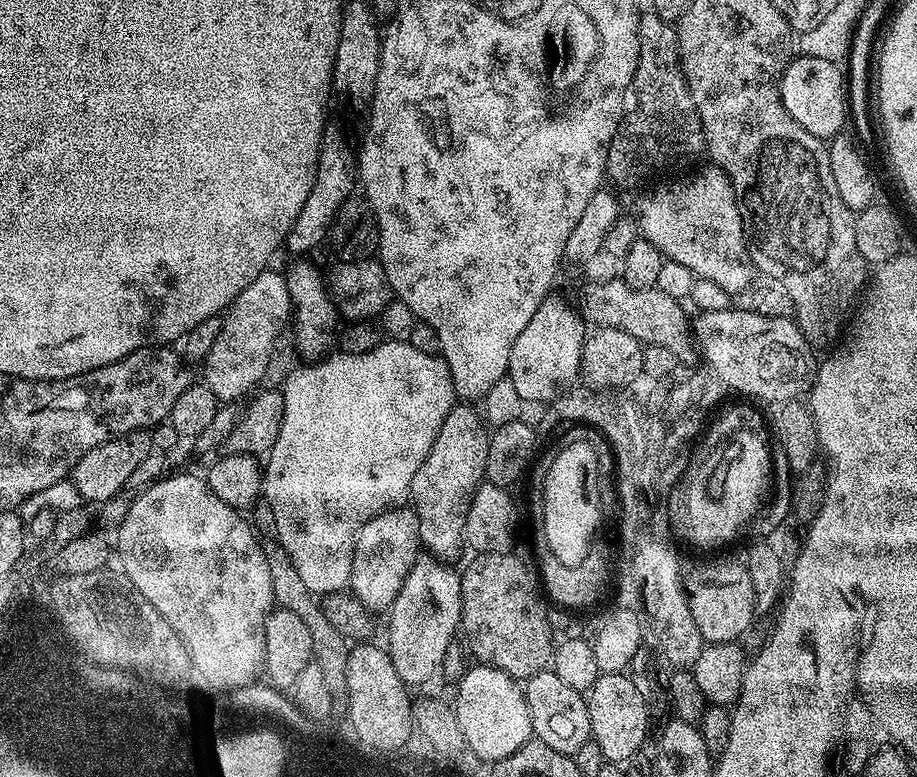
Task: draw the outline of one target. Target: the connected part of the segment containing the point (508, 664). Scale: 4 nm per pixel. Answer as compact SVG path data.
M511 551L504 553L482 553L473 555L473 560L469 562L465 568L462 568L460 585L462 586L462 614L460 615L460 626L463 635L466 637L467 643L470 645L470 652L473 657L476 656L481 665L489 668L497 668L502 670L506 675L511 676L517 682L527 682L531 676L545 671L553 663L554 660L554 633L547 621L547 610L549 605L546 603L545 597L542 595L541 581L538 579L537 573L528 569L528 564L520 556L514 556Z

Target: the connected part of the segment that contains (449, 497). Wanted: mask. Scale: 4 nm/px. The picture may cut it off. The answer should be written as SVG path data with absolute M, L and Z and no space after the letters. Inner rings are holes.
M475 407L468 414L458 416L458 428L454 428L454 416L444 418L440 426L448 428L438 430L438 442L430 446L430 454L422 466L418 466L418 474L414 474L414 482L410 493L411 507L416 510L420 523L420 542L429 553L441 558L452 558L464 544L464 523L470 510L470 502L476 489L485 479L486 454L490 428L485 417Z

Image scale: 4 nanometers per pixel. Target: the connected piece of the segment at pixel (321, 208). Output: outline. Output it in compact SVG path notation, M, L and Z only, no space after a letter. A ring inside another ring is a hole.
M332 126L325 127L314 186L310 186L310 198L306 198L306 206L302 206L302 214L298 214L286 241L287 251L292 251L293 257L303 257L308 254L304 252L314 251L323 240L325 243L338 206L342 206L342 202L353 195L352 183L355 185L357 180L358 160L354 155L354 148L348 145L347 138L338 129Z

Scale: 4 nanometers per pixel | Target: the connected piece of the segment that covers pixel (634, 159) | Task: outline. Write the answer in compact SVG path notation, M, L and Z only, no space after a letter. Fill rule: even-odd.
M648 10L641 15L638 26L640 49L638 50L638 66L632 79L631 91L636 92L636 109L629 111L621 120L618 130L612 139L612 145L606 158L606 176L609 181L617 184L615 187L636 188L655 176L664 176L667 172L676 172L687 164L692 164L706 152L704 143L704 127L694 104L694 98L688 89L684 77L684 67L680 64L680 43L673 25L667 24L654 10Z

